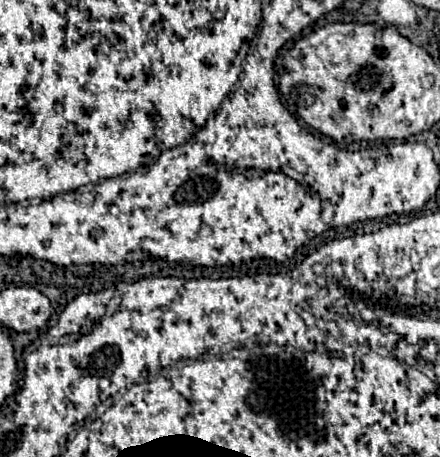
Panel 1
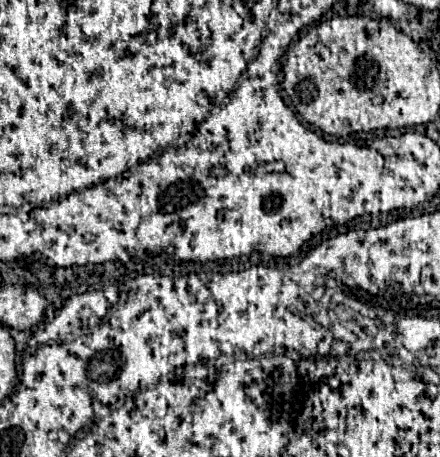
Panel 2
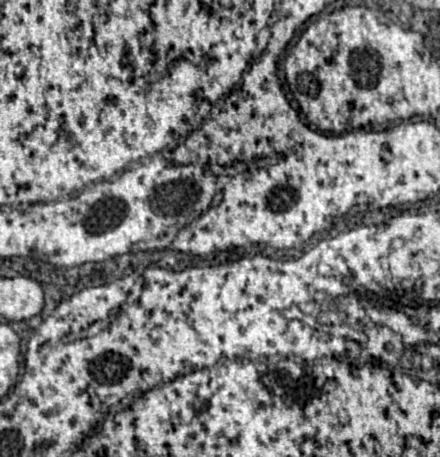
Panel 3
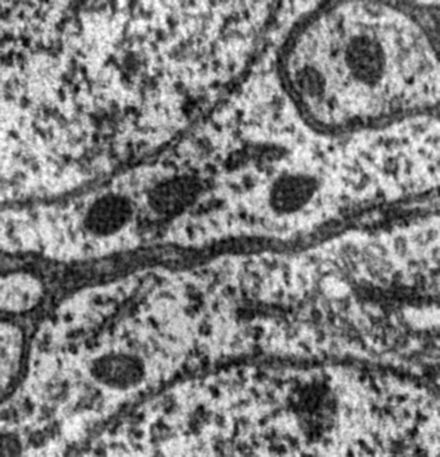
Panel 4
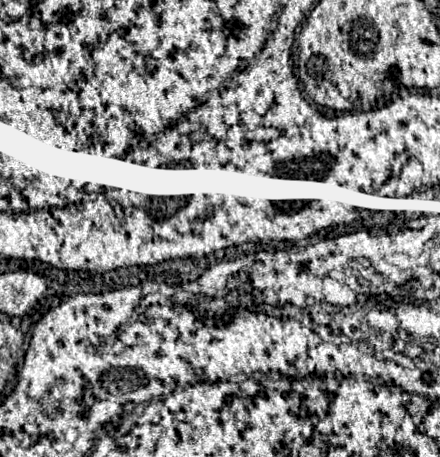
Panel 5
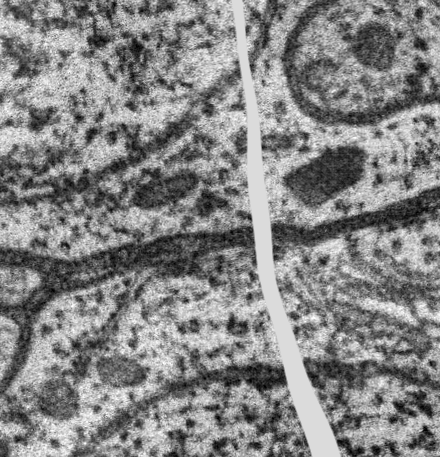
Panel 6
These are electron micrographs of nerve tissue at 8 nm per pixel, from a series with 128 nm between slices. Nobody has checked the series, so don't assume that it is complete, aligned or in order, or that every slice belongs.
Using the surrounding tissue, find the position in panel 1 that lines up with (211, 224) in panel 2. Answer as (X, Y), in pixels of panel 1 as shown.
(214, 222)

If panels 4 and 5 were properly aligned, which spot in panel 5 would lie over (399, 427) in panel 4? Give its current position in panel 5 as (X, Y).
(397, 435)

